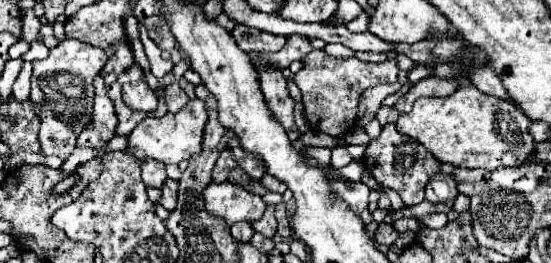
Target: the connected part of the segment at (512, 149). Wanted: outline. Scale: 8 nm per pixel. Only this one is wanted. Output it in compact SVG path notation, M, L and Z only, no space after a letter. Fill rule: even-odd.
M473 84L459 86L445 98L419 98L413 110L401 114L397 130L421 142L439 162L461 168L497 170L501 166L519 166L535 154L535 140L529 134L531 120L515 108L513 102L479 92Z

